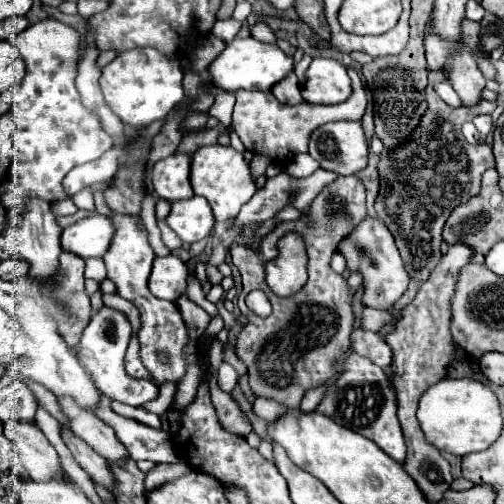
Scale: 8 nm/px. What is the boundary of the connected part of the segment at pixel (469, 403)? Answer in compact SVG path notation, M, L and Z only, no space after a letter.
M467 377L465 379L443 379L441 383L435 383L433 387L429 387L419 399L417 419L421 423L425 439L431 445L435 445L439 451L447 451L459 457L491 447L493 441L497 441L497 435L501 435L501 409L497 407L497 397L493 395L493 389Z

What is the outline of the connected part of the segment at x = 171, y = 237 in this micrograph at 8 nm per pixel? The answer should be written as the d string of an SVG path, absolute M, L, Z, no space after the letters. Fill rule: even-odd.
M157 221L157 225L159 225L159 229L161 229L161 233L163 233L163 241L165 241L165 245L167 245L169 249L177 249L177 247L181 247L181 241L175 239L175 233L167 227L165 221Z

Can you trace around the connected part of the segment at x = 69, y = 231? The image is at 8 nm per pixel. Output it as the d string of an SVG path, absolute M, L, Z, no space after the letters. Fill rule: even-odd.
M93 215L63 229L61 247L81 259L103 257L113 237L113 223L103 215Z

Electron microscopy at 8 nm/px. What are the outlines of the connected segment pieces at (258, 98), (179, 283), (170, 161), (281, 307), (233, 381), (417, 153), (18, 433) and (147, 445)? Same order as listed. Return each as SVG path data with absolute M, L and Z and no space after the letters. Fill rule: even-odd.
M353 67L347 69L353 85L353 95L339 103L339 105L313 105L313 103L299 103L299 105L283 105L279 103L271 91L237 91L237 103L233 109L233 127L239 133L245 149L251 153L263 153L273 157L273 161L283 161L285 157L299 155L307 151L307 143L311 133L325 123L331 121L361 121L367 105L365 89L361 77Z
M155 257L149 275L149 291L165 301L175 301L187 289L187 265L175 257Z
M173 153L161 161L157 161L151 169L151 183L157 197L167 201L189 199L193 197L193 187L189 181L191 155Z
M355 175L337 177L333 183L323 187L323 191L313 199L313 203L303 211L309 223L299 219L291 223L279 223L271 231L259 251L243 249L235 245L231 249L233 265L239 269L243 279L243 289L239 293L239 309L249 317L249 325L237 335L235 353L247 365L249 385L255 397L273 399L287 409L299 409L303 395L319 385L325 385L337 373L337 363L351 349L351 333L355 329L353 315L353 291L341 273L331 269L331 257L337 253L337 245L345 239L367 215L365 209L365 187ZM297 231L307 243L307 253L311 253L311 271L305 287L293 297L275 295L265 281L265 263L277 255L277 241L287 233ZM253 289L267 293L273 313L269 317L259 317L245 305L245 295Z
M223 363L219 367L219 389L221 391L231 391L235 385L237 385L237 373L235 373L235 369L231 365Z
M431 71L427 85L429 109L421 119L421 127L417 127L417 131L413 133L413 139L409 139L409 143L405 143L397 151L385 151L379 161L381 191L375 201L375 209L379 213L379 219L387 225L387 229L395 237L397 249L403 257L411 281L405 295L397 301L397 305L393 305L393 311L365 307L361 325L375 333L379 333L385 325L397 323L401 319L403 307L407 307L415 299L421 283L441 261L441 229L449 213L453 211L453 207L479 195L481 175L485 173L485 169L495 165L489 145L485 143L469 145L461 133L461 125L465 121L471 121L475 115L483 113L491 115L495 103L481 101L477 103L477 107L471 109L467 107L455 109L435 93L433 85L437 81L445 81L445 75L441 71Z
M7 421L3 423L3 434L19 449L23 467L31 479L51 479L57 473L63 473L61 461L53 445L47 441L43 431L29 423Z
M101 395L97 407L93 409L97 417L101 417L109 427L113 427L117 439L125 445L131 459L149 459L153 463L181 463L183 459L177 455L171 435L161 429L147 427L135 419L127 419L117 415L111 409L109 397Z

